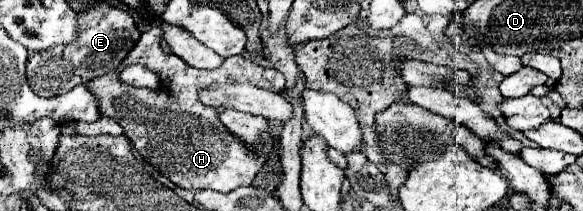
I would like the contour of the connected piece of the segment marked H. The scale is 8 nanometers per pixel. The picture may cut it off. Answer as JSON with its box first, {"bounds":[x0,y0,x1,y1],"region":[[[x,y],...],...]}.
{"bounds":[87,24,285,192],"region":[[[153,24],[147,32],[143,32],[137,40],[137,44],[133,46],[133,50],[129,52],[129,56],[125,56],[121,66],[129,66],[129,64],[143,64],[147,68],[151,68],[153,72],[157,72],[161,76],[161,90],[159,92],[149,92],[143,88],[131,88],[119,82],[119,72],[107,72],[105,76],[93,78],[87,82],[87,88],[91,94],[95,94],[97,100],[97,108],[101,116],[109,116],[115,122],[121,124],[123,134],[131,140],[131,144],[139,150],[139,154],[151,164],[155,166],[161,174],[165,174],[173,184],[209,184],[209,190],[217,190],[217,192],[231,192],[239,186],[249,186],[253,182],[253,178],[257,176],[257,172],[261,170],[261,164],[265,162],[265,154],[269,152],[269,148],[265,150],[265,144],[271,144],[269,136],[261,136],[261,150],[259,152],[251,152],[243,142],[239,142],[233,134],[227,132],[227,128],[219,122],[217,118],[217,110],[215,108],[205,108],[199,98],[197,98],[197,90],[217,84],[217,82],[249,82],[253,86],[258,86],[266,90],[280,93],[285,86],[285,76],[281,76],[281,72],[277,72],[275,68],[263,68],[259,64],[255,64],[251,58],[243,58],[243,56],[233,56],[233,58],[225,58],[223,64],[215,70],[197,70],[191,68],[189,64],[185,64],[179,56],[173,54],[165,54],[161,50],[161,28],[159,24]]]}

